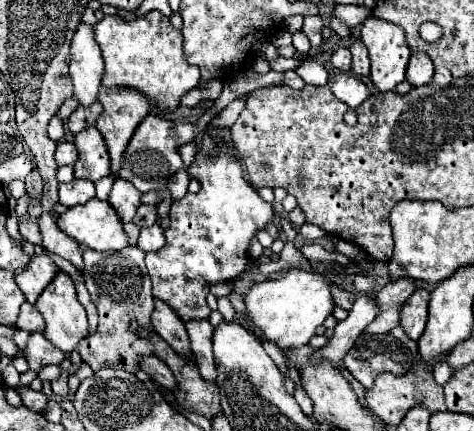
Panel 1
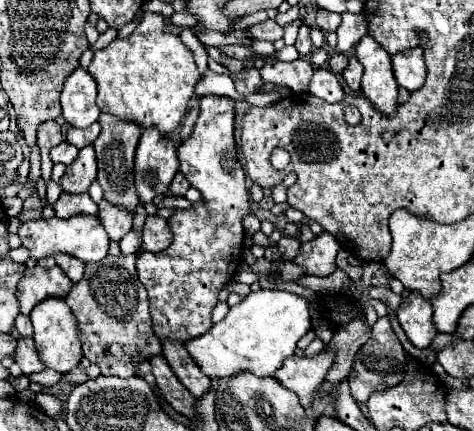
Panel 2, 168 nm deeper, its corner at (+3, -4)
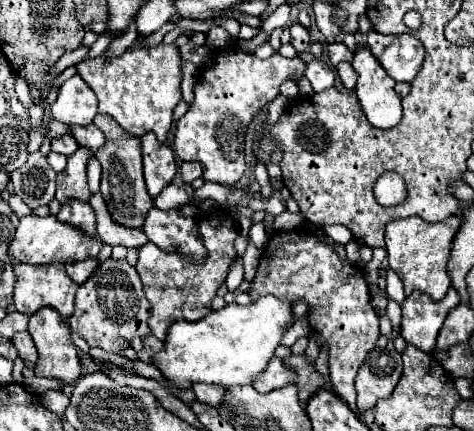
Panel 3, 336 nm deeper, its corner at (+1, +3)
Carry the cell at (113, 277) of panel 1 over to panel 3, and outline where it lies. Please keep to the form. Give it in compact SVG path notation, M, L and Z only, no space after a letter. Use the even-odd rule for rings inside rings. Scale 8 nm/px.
M108 258L98 264L84 284L80 284L74 300L74 314L70 316L70 328L90 346L122 354L132 344L132 338L144 338L150 334L148 318L150 302L144 296L144 286L136 268L126 260Z

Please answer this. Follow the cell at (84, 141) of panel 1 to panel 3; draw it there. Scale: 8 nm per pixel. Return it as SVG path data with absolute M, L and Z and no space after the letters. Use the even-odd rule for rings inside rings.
M84 146L78 148L72 156L68 156L68 166L64 170L66 176L56 178L56 198L60 200L60 204L68 198L90 198L90 190L86 184L86 166L90 158L94 158L94 152Z

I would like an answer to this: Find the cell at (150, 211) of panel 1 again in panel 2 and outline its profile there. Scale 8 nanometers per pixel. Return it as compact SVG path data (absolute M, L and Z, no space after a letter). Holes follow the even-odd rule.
M130 231L122 241L120 241L120 253L122 255L128 255L128 253L136 253L138 245L140 245L140 239L142 239L142 233L138 231Z

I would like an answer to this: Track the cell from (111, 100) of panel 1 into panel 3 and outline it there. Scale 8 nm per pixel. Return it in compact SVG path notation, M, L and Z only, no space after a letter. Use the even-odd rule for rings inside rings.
M96 114L94 124L104 132L106 142L104 146L98 148L96 160L102 166L102 196L106 204L110 206L110 214L114 216L116 222L128 226L128 228L140 228L144 224L146 212L154 206L150 194L146 192L144 186L144 176L142 176L142 154L140 154L140 138L122 132L122 126L114 122L112 116L106 114Z

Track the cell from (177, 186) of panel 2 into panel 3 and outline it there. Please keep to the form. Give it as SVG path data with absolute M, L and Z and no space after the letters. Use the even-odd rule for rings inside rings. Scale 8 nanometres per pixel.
M182 162L180 174L182 174L182 180L186 184L192 184L196 178L202 176L202 164L200 162Z

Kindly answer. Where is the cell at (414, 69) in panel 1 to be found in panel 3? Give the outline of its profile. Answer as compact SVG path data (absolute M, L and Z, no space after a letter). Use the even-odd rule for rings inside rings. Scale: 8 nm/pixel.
M370 30L368 46L396 82L412 82L422 68L424 46L412 34L384 36Z

